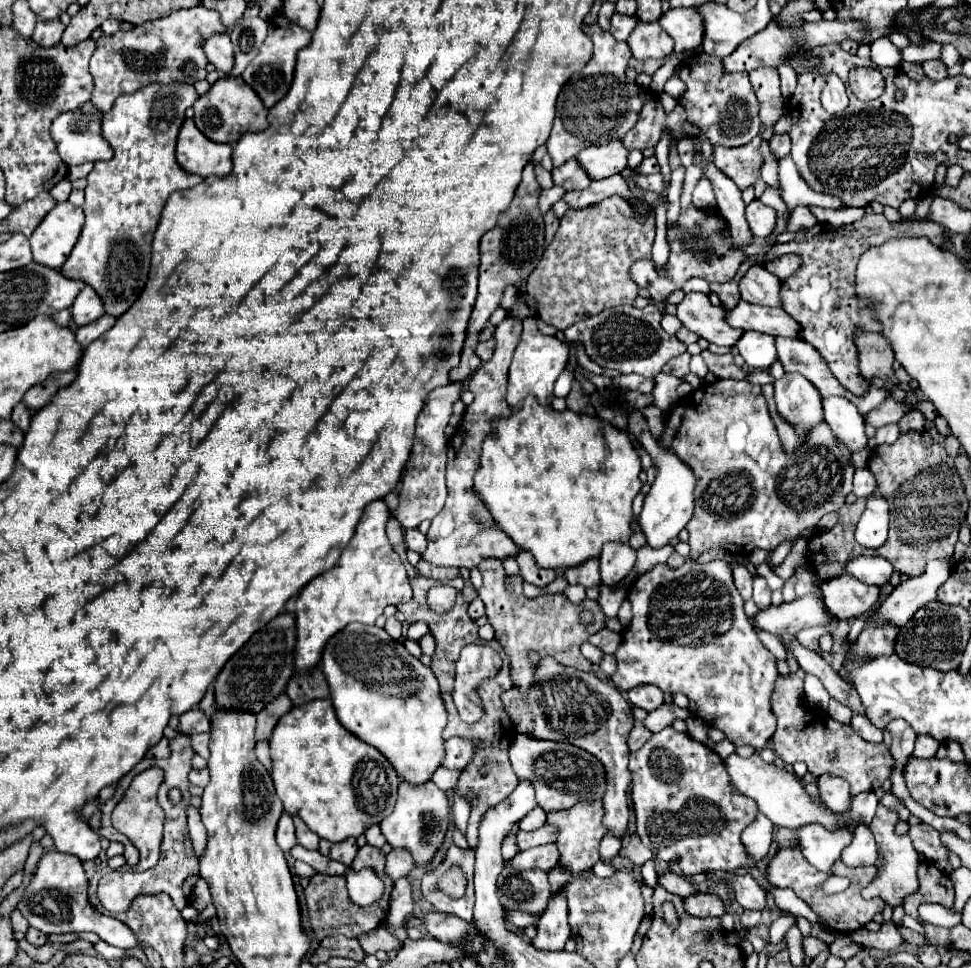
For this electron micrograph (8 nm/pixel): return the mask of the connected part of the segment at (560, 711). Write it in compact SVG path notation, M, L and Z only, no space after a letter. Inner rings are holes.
M553 657L541 659L535 669L529 693L521 693L517 687L513 687L501 695L501 701L519 733L529 733L535 739L577 745L579 749L585 749L605 765L607 789L603 797L603 823L611 833L623 837L629 821L627 793L631 785L631 773L627 767L631 751L627 745L627 737L635 721L629 701L611 683L601 681L595 673L565 667L559 661L553 661Z

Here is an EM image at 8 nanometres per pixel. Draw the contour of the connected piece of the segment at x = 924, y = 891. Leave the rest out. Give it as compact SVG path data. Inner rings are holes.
M921 863L919 865L919 891L905 897L903 909L907 915L911 917L919 917L917 915L917 907L921 903L939 903L943 907L951 907L953 905L953 883L951 879L939 871L933 863Z

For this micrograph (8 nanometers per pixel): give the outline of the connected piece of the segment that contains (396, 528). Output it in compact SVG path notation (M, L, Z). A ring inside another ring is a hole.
M395 517L389 519L387 523L387 537L391 541L391 545L395 547L395 551L405 559L405 541L403 541L403 527L397 523Z

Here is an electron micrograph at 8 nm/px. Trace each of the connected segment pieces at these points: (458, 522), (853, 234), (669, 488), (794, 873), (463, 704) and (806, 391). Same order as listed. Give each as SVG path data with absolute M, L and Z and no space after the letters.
M503 319L497 325L495 331L495 353L493 357L483 363L475 375L469 381L469 389L475 395L475 401L465 409L463 421L459 423L455 435L449 439L449 463L447 463L447 503L443 511L431 521L427 539L429 547L421 555L423 561L433 563L433 565L443 565L443 567L477 567L483 559L507 559L507 557L517 557L521 551L513 539L509 539L507 533L497 529L493 525L493 515L485 505L481 505L481 499L473 491L473 475L479 469L479 455L481 455L481 443L487 435L493 431L493 419L499 417L509 417L513 411L505 401L505 391L507 391L507 371L509 363L513 357L513 349L517 347L521 337L521 323L513 319Z
M865 215L853 225L845 225L841 229L831 229L827 223L817 223L813 229L797 231L797 237L791 242L774 244L765 261L758 264L765 265L768 261L789 253L803 259L801 269L791 275L781 287L783 309L803 327L801 337L821 353L839 383L859 397L869 391L871 383L861 377L861 371L857 369L857 345L853 341L853 333L857 329L881 331L881 323L877 321L877 317L873 317L873 311L863 311L859 307L859 297L855 291L855 267L861 253L871 247L883 245L893 237L927 237L937 247L943 247L947 243L945 229L933 221L891 223L885 219L885 215Z
M631 409L631 415L629 415L629 427L627 431L637 439L641 441L641 445L647 449L647 453L651 455L653 459L653 465L657 467L657 477L651 485L651 491L647 493L645 497L645 503L643 503L643 511L639 515L639 525L641 525L641 531L645 533L647 537L647 545L651 547L663 547L667 545L673 537L679 535L679 531L687 525L687 521L691 519L693 515L693 507L695 507L695 497L693 497L693 489L695 489L695 477L693 477L693 471L689 469L689 465L685 465L673 451L661 447L649 433L649 427L647 427L647 421L643 417L643 413L639 409Z
M781 847L777 851L777 855L773 857L773 861L769 863L767 873L769 873L767 879L769 879L771 885L775 885L775 887L791 887L797 893L797 897L801 897L821 917L821 923L825 927L831 927L831 929L835 929L839 933L855 931L855 929L867 925L875 917L875 913L881 913L883 907L885 907L885 903L879 901L879 899L869 899L867 901L867 899L861 897L861 889L865 885L869 885L869 881L873 881L875 873L877 873L877 869L873 865L871 867L855 867L853 869L853 867L847 867L843 861L837 861L833 865L831 873L849 877L851 885L849 885L849 889L845 889L841 893L833 893L833 895L823 891L823 883L827 881L829 875L813 869L813 865L809 865L809 861L805 861L805 857L801 855L799 847Z
M467 645L461 651L461 657L457 661L457 675L455 675L455 689L453 689L453 701L459 709L459 715L465 723L477 723L481 719L483 713L483 705L481 705L481 697L477 693L479 685L491 677L495 677L501 669L501 657L495 649L491 649L489 645Z
M785 373L781 379L775 379L773 387L775 387L777 411L781 413L783 419L787 419L791 425L795 425L795 429L797 429L799 435L805 435L811 427L815 427L817 423L823 421L821 395L819 395L817 389L811 385L811 381L807 381L807 379L801 377L799 373Z

